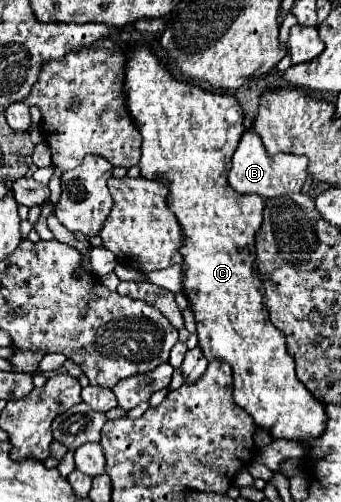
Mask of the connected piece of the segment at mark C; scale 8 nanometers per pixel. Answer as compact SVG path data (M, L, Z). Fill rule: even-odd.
M137 44L125 64L125 96L127 108L137 130L143 136L141 144L141 176L147 180L163 180L169 184L167 204L177 216L183 230L183 292L195 314L199 348L205 356L223 360L233 368L233 398L259 428L269 430L273 438L303 440L321 436L325 430L325 408L297 380L293 356L287 352L285 336L273 328L265 308L263 284L255 268L255 234L263 220L261 196L241 196L227 182L231 156L245 132L241 104L231 94L203 90L191 82L181 82L171 76L165 64L151 52L147 44Z

